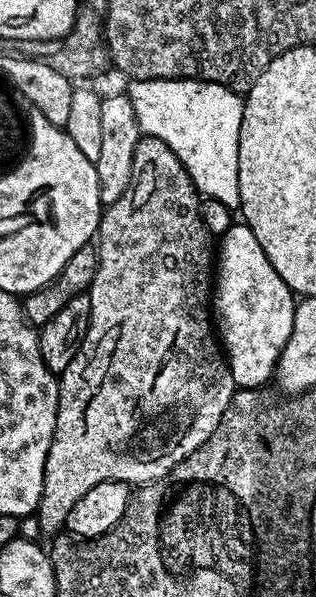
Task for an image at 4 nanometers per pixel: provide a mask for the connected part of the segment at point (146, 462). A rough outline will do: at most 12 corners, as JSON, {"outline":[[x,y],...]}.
{"outline":[[143,135],[98,222],[38,528],[164,478],[236,385],[188,170]]}

